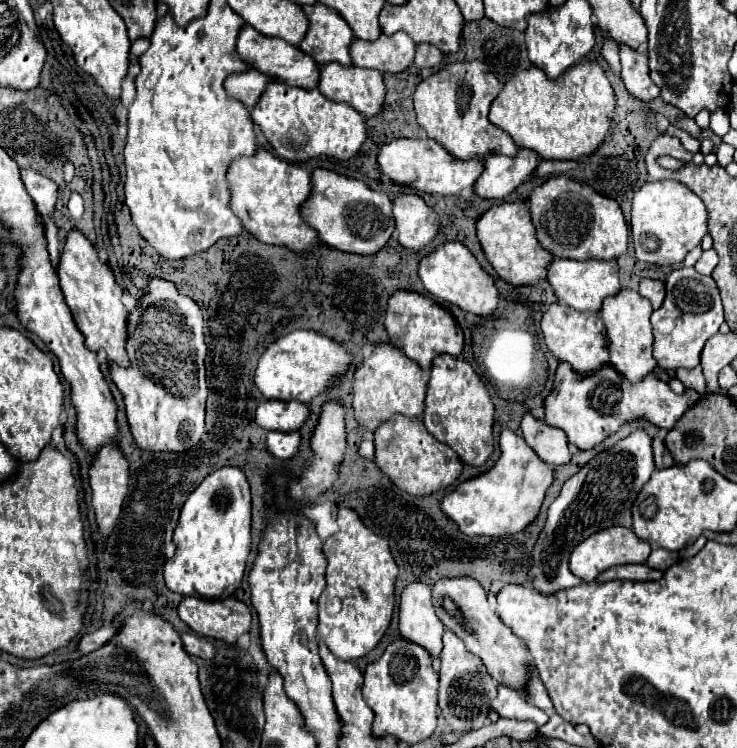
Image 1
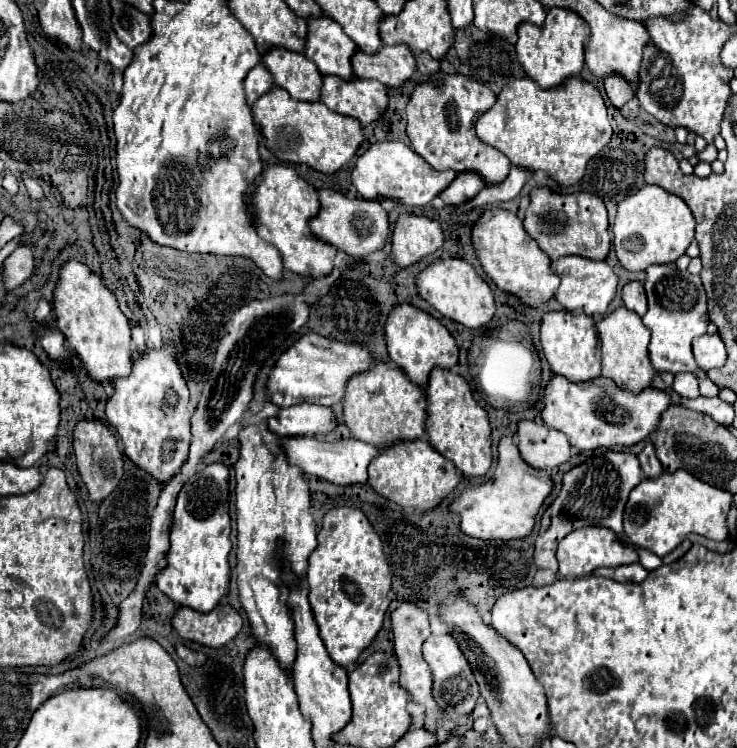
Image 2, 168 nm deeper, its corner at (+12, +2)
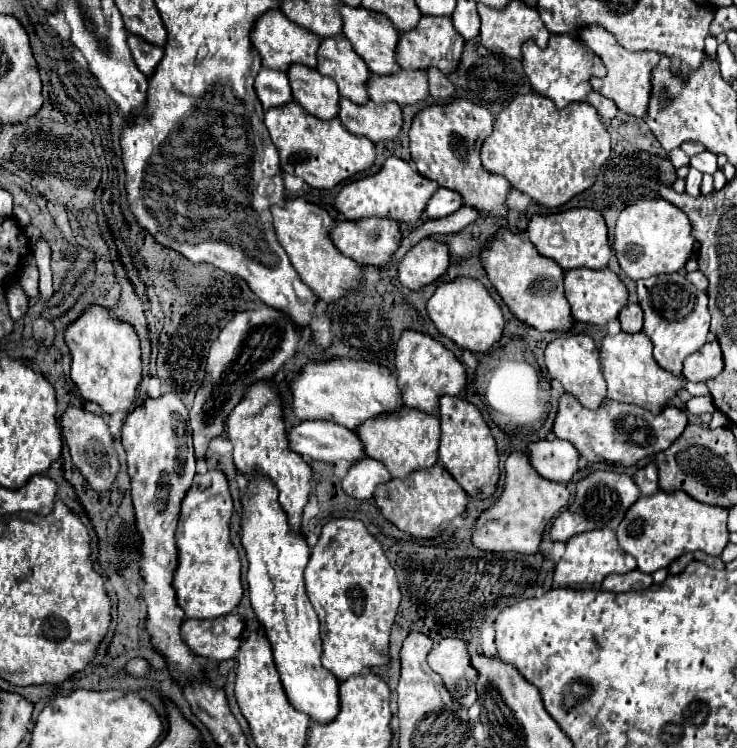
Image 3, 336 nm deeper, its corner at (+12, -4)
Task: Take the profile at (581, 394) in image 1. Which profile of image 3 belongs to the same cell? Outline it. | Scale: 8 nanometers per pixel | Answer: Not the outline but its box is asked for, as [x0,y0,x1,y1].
[554,393,688,467]

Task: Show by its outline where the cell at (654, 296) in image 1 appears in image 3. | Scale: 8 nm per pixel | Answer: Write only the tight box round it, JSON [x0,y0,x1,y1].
[620,303,642,333]

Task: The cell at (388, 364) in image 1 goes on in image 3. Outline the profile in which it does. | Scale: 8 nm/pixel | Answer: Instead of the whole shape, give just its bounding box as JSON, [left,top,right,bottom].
[356,407,440,479]

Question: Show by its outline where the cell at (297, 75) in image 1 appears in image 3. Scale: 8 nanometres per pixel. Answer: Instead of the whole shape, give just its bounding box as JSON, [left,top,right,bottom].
[288,65,340,121]

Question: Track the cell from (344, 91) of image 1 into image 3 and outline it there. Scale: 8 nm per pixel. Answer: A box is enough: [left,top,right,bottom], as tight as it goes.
[338,99,402,143]

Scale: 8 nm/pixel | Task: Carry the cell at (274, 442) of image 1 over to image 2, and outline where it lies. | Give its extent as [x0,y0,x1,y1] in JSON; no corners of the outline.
[282,437,378,485]

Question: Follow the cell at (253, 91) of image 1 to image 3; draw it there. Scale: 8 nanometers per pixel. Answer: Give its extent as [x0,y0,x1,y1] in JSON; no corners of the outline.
[256,69,292,111]

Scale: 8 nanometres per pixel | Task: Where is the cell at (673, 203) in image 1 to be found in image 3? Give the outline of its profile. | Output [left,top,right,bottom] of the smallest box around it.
[612,199,694,281]

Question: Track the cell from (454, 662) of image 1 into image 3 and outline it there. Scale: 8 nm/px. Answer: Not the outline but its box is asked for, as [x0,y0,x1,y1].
[428,639,478,707]

